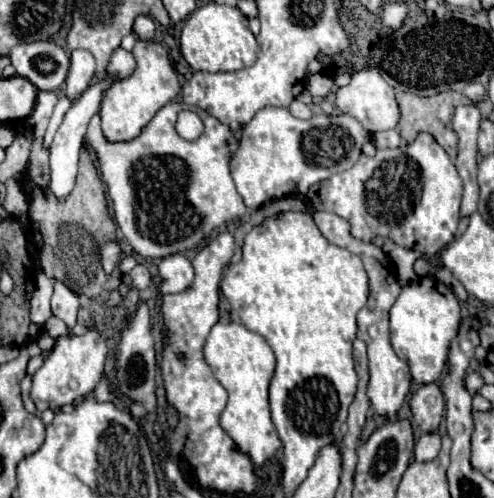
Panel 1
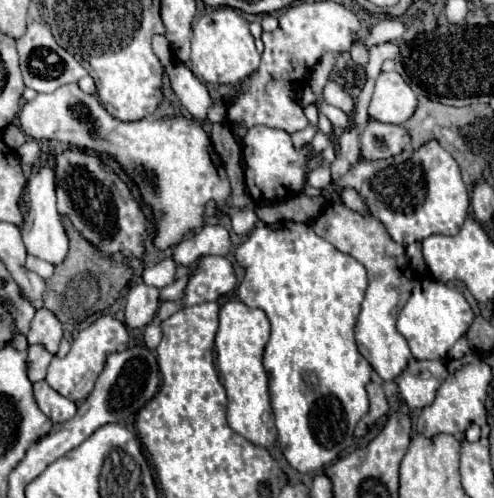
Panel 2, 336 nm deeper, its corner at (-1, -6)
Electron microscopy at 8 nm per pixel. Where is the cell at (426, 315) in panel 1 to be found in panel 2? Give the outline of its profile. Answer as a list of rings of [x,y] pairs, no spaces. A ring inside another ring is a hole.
[[[422,278],[412,290],[410,300],[398,314],[396,328],[406,338],[412,356],[418,360],[434,360],[444,358],[450,348],[468,332],[468,328],[474,322],[474,314],[466,298],[462,296],[460,288],[446,286],[444,282]]]

